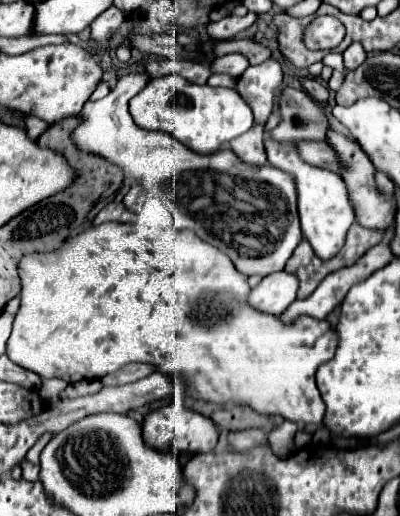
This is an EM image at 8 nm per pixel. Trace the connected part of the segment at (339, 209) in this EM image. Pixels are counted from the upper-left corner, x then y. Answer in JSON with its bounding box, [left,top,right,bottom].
[264,137,354,259]

